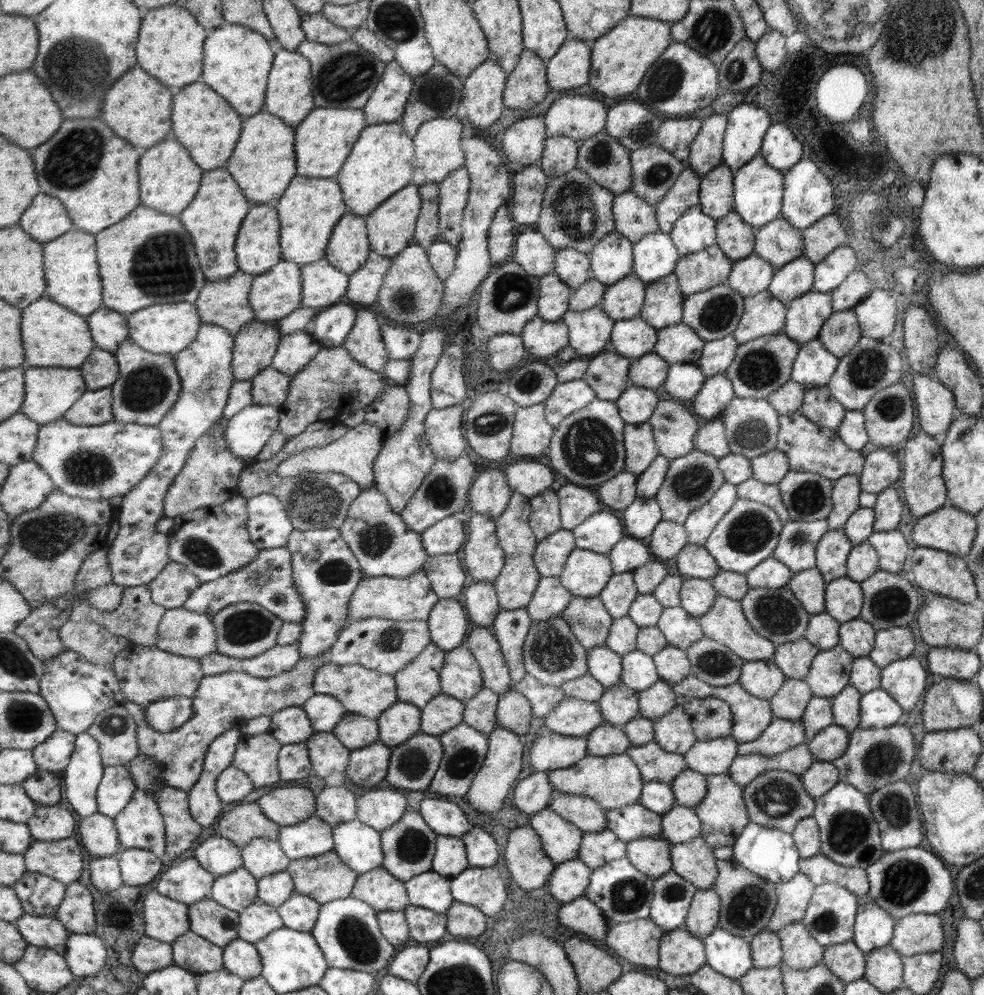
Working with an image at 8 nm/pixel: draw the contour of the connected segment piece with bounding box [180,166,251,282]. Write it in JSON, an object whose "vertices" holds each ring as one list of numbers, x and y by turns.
{"vertices":[[225,166,219,170,206,171,198,195,193,203,180,214,180,219,191,236,197,238,199,262,203,264,204,276,209,281,230,279,239,269,236,240,242,230,243,221,251,210,251,202,243,196,238,181]]}

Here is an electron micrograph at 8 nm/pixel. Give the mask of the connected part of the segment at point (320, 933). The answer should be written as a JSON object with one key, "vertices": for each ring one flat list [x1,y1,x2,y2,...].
{"vertices":[[353,896,322,904,321,914,311,931,326,953,330,968,353,969,375,974,377,970,390,966,400,948,396,948,383,936,378,911,367,901]]}

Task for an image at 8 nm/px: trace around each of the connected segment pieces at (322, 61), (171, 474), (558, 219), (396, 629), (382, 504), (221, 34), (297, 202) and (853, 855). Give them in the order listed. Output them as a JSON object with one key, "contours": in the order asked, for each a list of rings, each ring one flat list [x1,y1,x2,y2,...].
{"contours":[[[307,40,297,52,311,61,317,107,364,109,387,69,386,62,351,40,329,45]],[[203,322,190,347,175,356,182,380,182,391,171,412,158,424,166,443,165,455,138,487,119,500,119,523,122,528,108,546,110,570,114,583,119,586,148,585,172,562,170,536,159,532,159,520,166,516,167,492,170,492,174,480,186,466,198,440,224,416,233,383,236,381,232,371,234,337,226,328]],[[575,168,563,176,550,177,550,183,542,204,542,215,536,224,536,228,554,245,556,250,577,248,579,252,590,253,604,236,610,235,616,230,614,198,615,194,609,188,603,188,603,185,593,180,588,172,581,168]],[[381,618,355,620,353,624,346,625,330,650,330,662,340,665,360,664,395,675,417,659,432,643,432,639,429,622,425,620,397,621]],[[375,487,362,489,362,495,351,506,350,515,340,533,368,576,407,578,423,569,430,560,422,534,409,528,401,515,394,512,389,500]],[[229,23,210,30,204,48,202,81,226,97,242,116,253,116,264,110,268,81,277,53,274,45,250,27]],[[299,174,294,176,287,196,283,196,283,200,274,205,280,216,284,259,301,266,326,258,326,250,334,235,334,228,338,226,342,216,349,212,346,201,343,200,342,185,337,180]],[[837,781,823,796,814,799,811,817,818,828,819,853,835,864,865,869,883,856,878,826,869,810,868,797,854,786]]]}

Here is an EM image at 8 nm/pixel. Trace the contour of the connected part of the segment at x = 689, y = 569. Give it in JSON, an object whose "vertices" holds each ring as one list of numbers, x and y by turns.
{"vertices":[[687,544,677,559,678,572,684,578,710,580,720,569,701,544]]}

